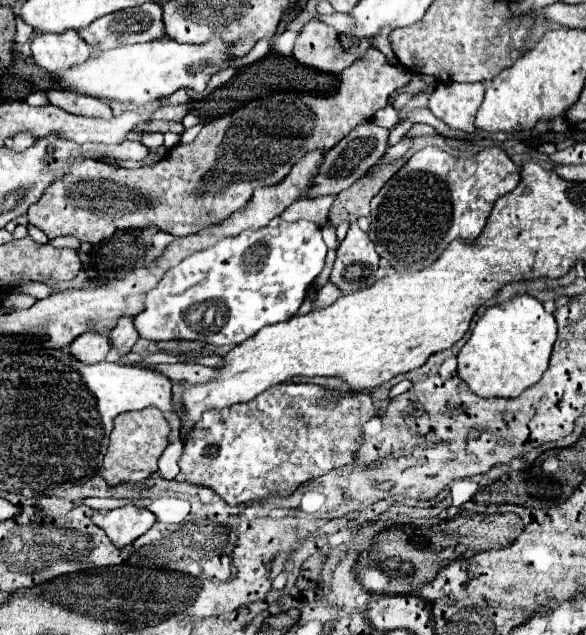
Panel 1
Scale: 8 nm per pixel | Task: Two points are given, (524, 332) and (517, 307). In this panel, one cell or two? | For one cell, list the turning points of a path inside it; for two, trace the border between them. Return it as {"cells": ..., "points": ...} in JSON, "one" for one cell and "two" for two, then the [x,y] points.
{"cells":"one","points":[[523,320]]}

